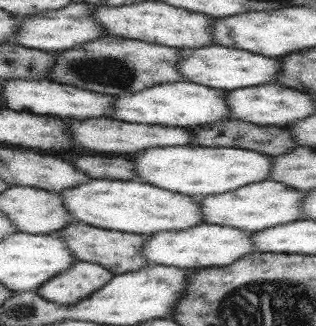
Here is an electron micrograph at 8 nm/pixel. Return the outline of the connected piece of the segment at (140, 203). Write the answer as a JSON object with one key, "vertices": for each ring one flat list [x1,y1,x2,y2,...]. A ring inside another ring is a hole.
{"vertices":[[91,178,76,188,64,190,60,195,78,222,98,229,147,237,156,232,180,231,204,223,203,206,197,202,197,198,172,193,171,190,160,189,159,186,148,185,137,179]]}

